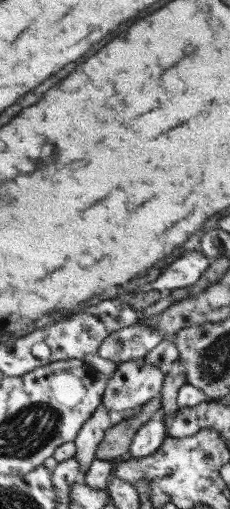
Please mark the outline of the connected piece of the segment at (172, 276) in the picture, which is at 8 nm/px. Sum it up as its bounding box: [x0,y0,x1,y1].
[148,250,211,294]

